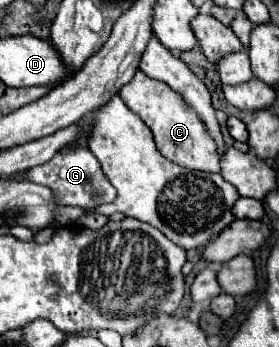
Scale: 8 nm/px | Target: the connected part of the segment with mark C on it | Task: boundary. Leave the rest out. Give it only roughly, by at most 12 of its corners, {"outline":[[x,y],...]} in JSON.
{"outline":[[140,69],[122,101],[172,163],[220,171],[216,141],[166,83]]}

